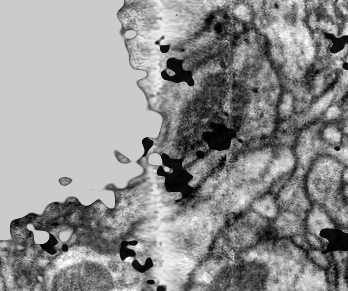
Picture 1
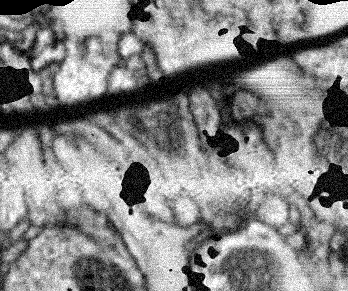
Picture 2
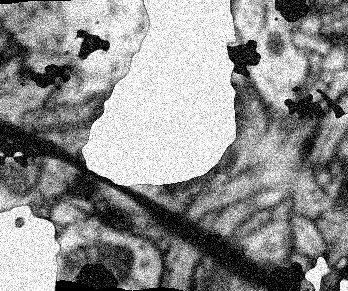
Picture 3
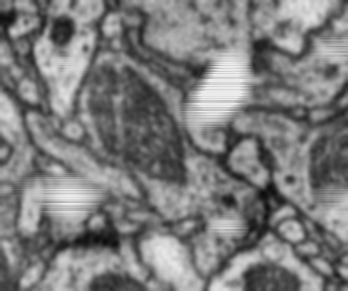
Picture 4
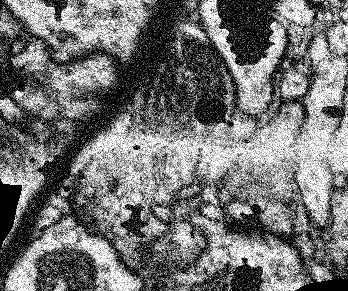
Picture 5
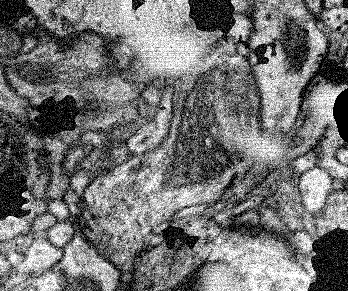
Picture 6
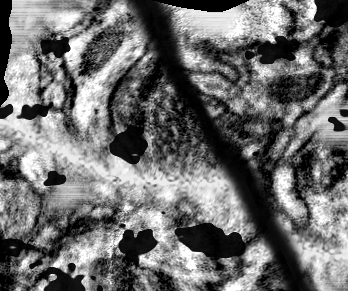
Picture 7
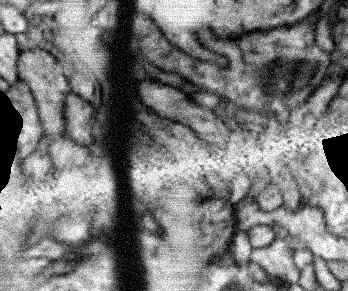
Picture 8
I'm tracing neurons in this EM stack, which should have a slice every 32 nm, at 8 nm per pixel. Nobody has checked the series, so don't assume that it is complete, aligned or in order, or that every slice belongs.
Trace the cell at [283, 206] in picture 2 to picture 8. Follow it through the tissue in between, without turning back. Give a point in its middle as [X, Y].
[260, 237]

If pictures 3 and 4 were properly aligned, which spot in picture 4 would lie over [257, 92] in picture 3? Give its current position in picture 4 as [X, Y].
[82, 78]

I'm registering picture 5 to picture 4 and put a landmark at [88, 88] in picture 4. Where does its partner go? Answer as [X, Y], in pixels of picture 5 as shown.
[221, 69]

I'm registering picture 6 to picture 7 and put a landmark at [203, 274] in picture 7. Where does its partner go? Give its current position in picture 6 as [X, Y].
[137, 289]

